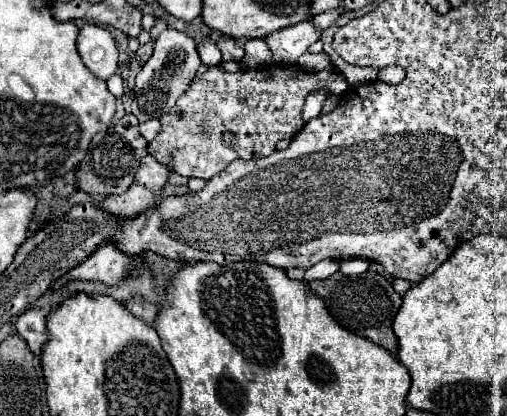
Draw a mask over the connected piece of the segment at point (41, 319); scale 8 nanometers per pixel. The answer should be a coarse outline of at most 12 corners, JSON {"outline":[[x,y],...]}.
{"outline":[[49,307],[17,317],[17,333],[39,355],[49,339]]}

